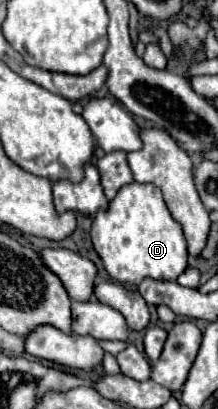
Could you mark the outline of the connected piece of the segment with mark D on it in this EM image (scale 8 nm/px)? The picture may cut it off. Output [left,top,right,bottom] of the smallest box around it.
[91,183,187,285]

